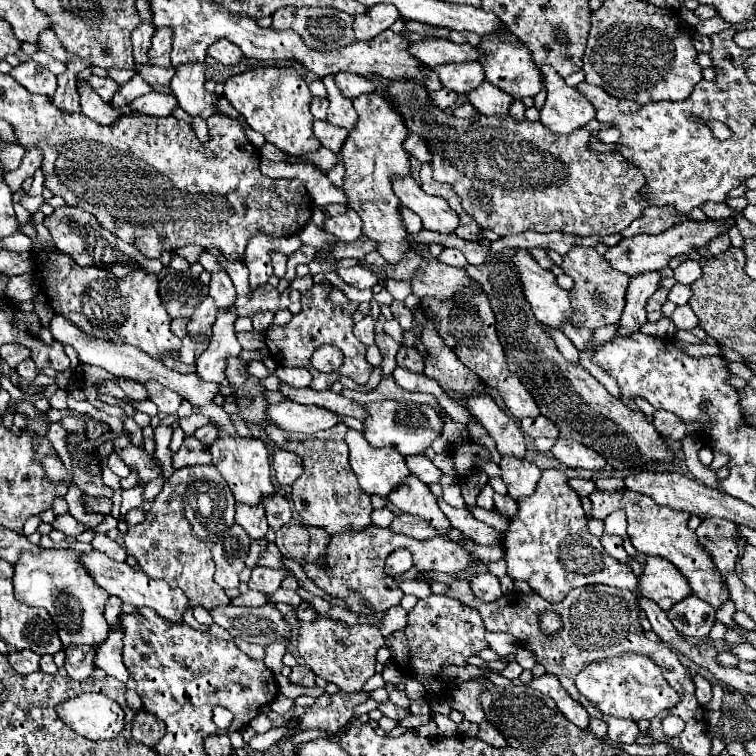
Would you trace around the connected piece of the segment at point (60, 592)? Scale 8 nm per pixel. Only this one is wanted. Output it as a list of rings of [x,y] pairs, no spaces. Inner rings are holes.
[[[50,548],[40,554],[22,552],[14,564],[14,594],[28,606],[42,606],[58,626],[58,636],[68,644],[102,644],[110,626],[104,620],[106,590],[102,590],[82,564],[82,552],[70,548]]]

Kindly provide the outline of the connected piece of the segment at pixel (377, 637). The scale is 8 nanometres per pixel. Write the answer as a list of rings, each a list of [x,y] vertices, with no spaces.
[[[318,616],[314,624],[300,624],[300,634],[298,634],[298,652],[302,660],[310,666],[310,670],[328,680],[334,682],[340,690],[344,692],[360,692],[364,682],[374,676],[374,666],[376,666],[376,652],[384,644],[384,636],[378,626],[348,626],[344,628],[338,622],[326,620]]]

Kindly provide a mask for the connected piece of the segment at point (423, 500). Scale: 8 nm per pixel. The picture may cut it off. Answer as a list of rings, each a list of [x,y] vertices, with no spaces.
[[[410,474],[410,482],[406,482],[402,490],[396,490],[394,494],[390,494],[388,500],[400,512],[406,512],[430,522],[440,536],[448,536],[448,532],[452,530],[452,524],[436,504],[436,496],[428,490],[424,482],[418,482],[418,478],[414,478],[412,474]]]

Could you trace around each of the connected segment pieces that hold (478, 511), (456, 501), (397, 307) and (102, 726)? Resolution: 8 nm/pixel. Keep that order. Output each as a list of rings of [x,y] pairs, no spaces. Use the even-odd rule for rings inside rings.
[[[476,506],[476,508],[472,510],[472,514],[474,514],[478,520],[486,522],[488,526],[492,526],[494,530],[498,530],[498,532],[502,532],[502,534],[508,530],[508,518],[504,518],[500,512],[488,512],[488,510]]]
[[[442,475],[439,484],[442,487],[443,495],[442,498],[455,508],[462,508],[465,505],[464,499],[462,498],[460,484],[457,480]]]
[[[394,300],[394,302],[390,304],[390,308],[392,308],[394,318],[400,322],[402,330],[410,330],[410,328],[412,328],[412,320],[414,320],[412,310],[410,310],[402,300]]]
[[[80,694],[58,704],[58,712],[78,734],[92,740],[110,740],[124,726],[122,708],[104,694]]]

